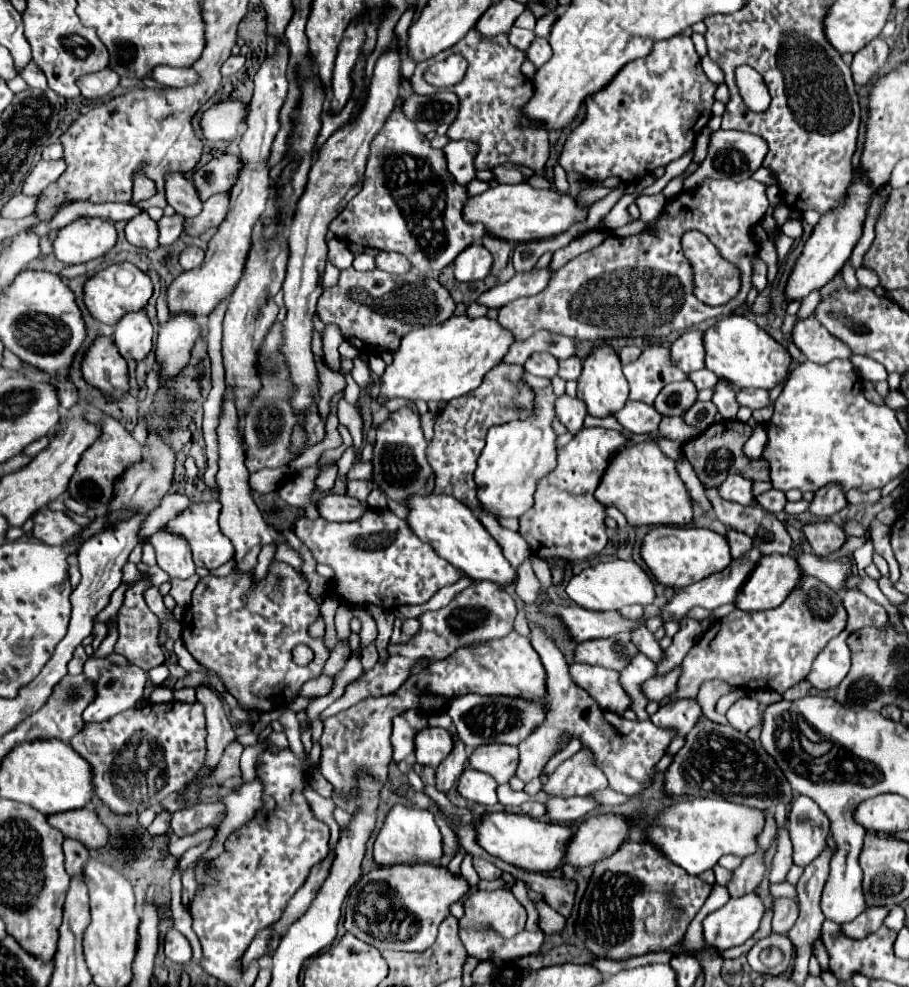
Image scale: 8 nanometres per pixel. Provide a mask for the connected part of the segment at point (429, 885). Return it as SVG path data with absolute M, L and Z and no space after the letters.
M394 864L394 866L382 866L374 868L368 874L364 874L348 892L346 898L346 912L344 912L344 926L350 934L354 934L358 940L384 950L406 950L406 952L422 952L432 946L438 926L444 922L444 918L450 916L450 906L454 902L460 902L466 894L470 894L470 884L462 874L450 872L446 866L434 866L434 864Z

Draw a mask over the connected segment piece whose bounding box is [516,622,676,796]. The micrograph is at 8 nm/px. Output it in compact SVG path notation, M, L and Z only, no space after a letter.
M528 622L532 634L532 646L540 654L542 664L546 668L546 686L548 686L548 696L550 696L550 714L542 726L538 726L526 740L518 744L520 750L520 762L516 768L516 776L522 782L530 782L540 776L542 766L546 764L546 758L552 756L556 750L554 746L558 744L558 734L566 730L570 738L580 738L584 746L588 746L596 754L598 766L604 770L608 778L608 786L616 792L634 796L646 790L656 776L656 764L660 758L666 754L670 742L676 738L674 730L658 728L650 720L648 722L630 722L624 720L622 716L602 710L586 690L582 690L572 678L570 678L570 668L564 660L564 654L554 646L554 642L548 638L548 634L542 630L540 624Z

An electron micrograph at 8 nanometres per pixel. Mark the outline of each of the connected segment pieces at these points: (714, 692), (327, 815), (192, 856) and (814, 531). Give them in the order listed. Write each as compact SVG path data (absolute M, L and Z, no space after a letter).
M710 680L710 682L700 686L698 698L700 698L700 704L702 704L702 710L704 710L706 718L710 718L711 721L717 724L726 724L728 722L725 715L714 710L714 706L716 706L720 696L724 696L724 694L728 694L732 690L736 690L736 688L726 684L726 682L720 682L720 680Z
M310 786L304 788L304 795L306 796L316 818L322 820L328 825L330 829L329 848L330 850L335 851L340 838L340 827L333 817L333 811L336 805L332 798L323 798L317 792L312 790Z
M213 839L207 840L198 846L188 849L180 859L180 870L184 872L188 866L205 853L212 845Z
M818 520L818 522L806 524L804 536L810 542L812 552L820 558L826 558L832 552L838 552L846 542L844 530L830 520Z

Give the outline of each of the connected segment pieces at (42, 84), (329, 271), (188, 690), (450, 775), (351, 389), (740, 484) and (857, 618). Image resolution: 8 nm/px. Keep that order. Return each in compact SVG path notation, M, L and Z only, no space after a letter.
M30 62L30 64L20 72L20 76L28 82L30 88L40 88L40 90L46 90L46 88L48 88L48 86L46 86L46 76L44 76L44 72L42 72L34 62Z
M328 260L328 264L326 264L326 270L324 270L324 274L322 274L322 286L324 286L324 290L326 288L330 288L334 282L338 282L338 274L340 274L340 270L338 268L334 268L334 264L330 264L330 260Z
M184 687L174 691L174 701L182 703L195 702L195 687Z
M450 728L450 734L454 734L454 750L436 768L436 788L440 792L446 792L456 784L458 776L462 774L468 762L468 754L466 754L466 746L462 746L462 738L458 738L458 732L454 728Z
M350 373L345 375L347 387L344 390L344 398L350 404L355 404L360 397L360 387L353 380Z
M734 474L734 476L726 478L726 482L718 490L720 490L720 496L724 500L732 500L732 502L738 502L742 506L750 506L754 502L752 480L742 478L740 474Z
M846 590L844 592L844 606L848 610L848 632L854 632L858 628L864 628L868 624L872 626L884 626L888 620L888 614L884 606L864 596L860 590Z

